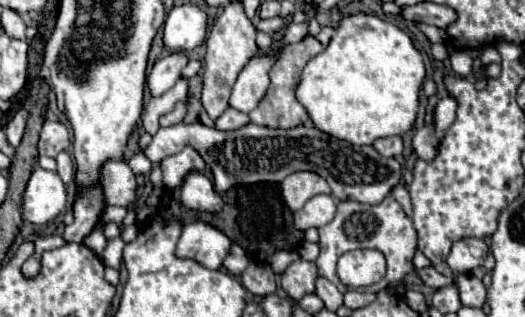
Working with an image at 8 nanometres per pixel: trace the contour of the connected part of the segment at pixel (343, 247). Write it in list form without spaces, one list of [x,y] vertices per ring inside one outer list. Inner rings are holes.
[[[397,185],[379,205],[371,207],[371,205],[363,205],[357,201],[341,201],[337,205],[337,215],[333,221],[329,221],[327,225],[319,227],[319,247],[321,253],[315,261],[319,275],[329,279],[331,283],[337,285],[337,289],[341,293],[347,293],[349,287],[343,285],[335,273],[335,265],[339,255],[357,249],[357,247],[367,247],[367,249],[377,249],[385,255],[387,259],[387,275],[383,277],[383,281],[375,283],[375,291],[387,287],[387,285],[395,285],[401,283],[405,279],[407,273],[411,273],[413,267],[413,253],[417,247],[417,233],[413,229],[412,203],[410,194],[405,185]]]

